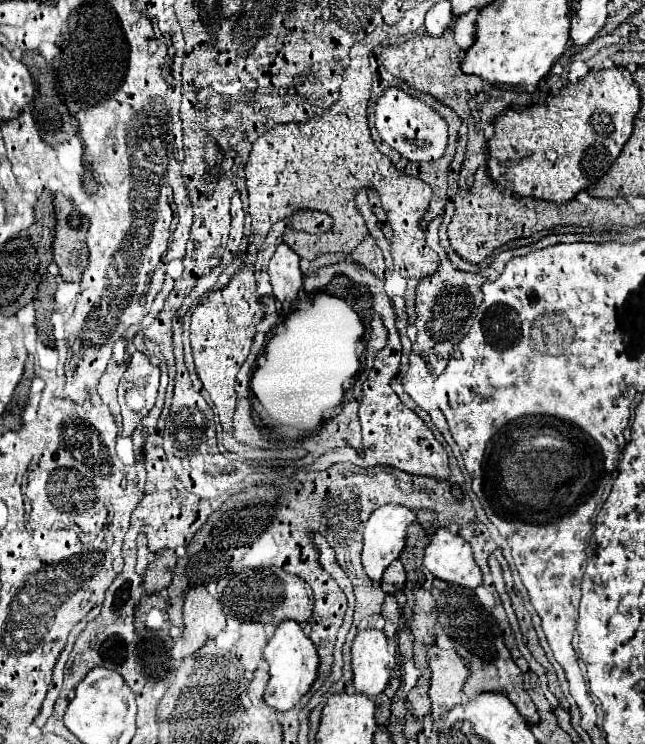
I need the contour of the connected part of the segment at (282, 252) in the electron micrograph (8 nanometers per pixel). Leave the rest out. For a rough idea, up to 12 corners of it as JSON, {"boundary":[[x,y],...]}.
{"boundary":[[280,244],[268,264],[280,302],[296,300],[302,288],[298,254]]}

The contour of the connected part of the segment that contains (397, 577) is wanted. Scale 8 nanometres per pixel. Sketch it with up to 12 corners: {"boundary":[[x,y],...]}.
{"boundary":[[400,560],[386,568],[382,590],[386,594],[402,590],[406,584]]}

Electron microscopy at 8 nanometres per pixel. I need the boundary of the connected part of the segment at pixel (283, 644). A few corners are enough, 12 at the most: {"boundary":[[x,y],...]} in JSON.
{"boundary":[[286,620],[264,648],[264,700],[294,708],[318,678],[318,652]]}

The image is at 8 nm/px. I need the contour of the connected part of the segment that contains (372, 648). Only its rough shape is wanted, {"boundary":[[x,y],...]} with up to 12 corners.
{"boundary":[[376,628],[352,644],[354,688],[384,692],[396,658]]}

